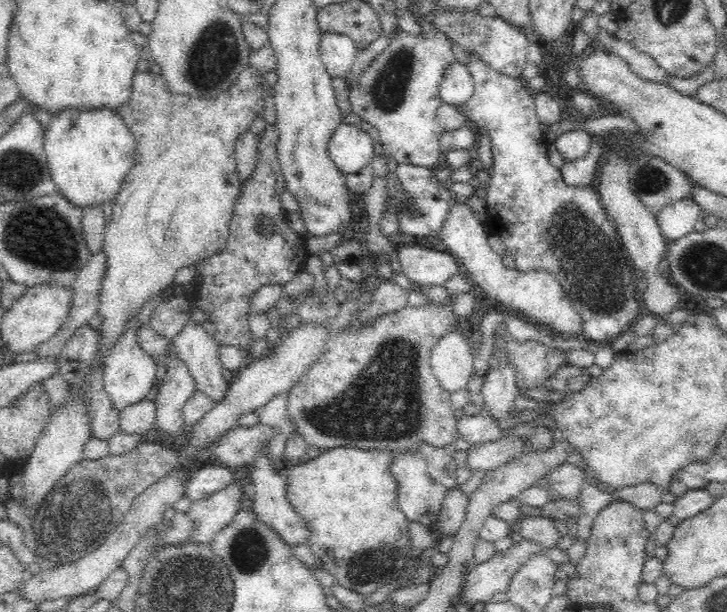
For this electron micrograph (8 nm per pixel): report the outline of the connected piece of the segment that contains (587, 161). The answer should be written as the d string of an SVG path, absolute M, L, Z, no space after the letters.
M592 140L584 158L566 162L559 168L562 180L571 187L594 185L601 165L600 160L602 160L602 148L596 141Z

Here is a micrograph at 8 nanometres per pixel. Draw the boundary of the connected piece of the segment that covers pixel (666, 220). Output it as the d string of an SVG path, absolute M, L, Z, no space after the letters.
M691 198L669 204L657 218L661 233L670 240L678 240L692 232L698 219L702 218L701 208Z

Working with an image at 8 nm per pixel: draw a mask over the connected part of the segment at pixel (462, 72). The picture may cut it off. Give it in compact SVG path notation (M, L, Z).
M454 60L442 76L440 86L441 102L461 107L464 102L472 97L475 88L474 82L472 75L469 74L464 64Z

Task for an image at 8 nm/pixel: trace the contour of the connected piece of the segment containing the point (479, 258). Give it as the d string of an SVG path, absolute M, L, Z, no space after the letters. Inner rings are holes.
M452 198L448 214L442 222L442 228L436 234L436 240L447 248L448 254L457 259L468 280L481 288L488 296L494 296L496 301L506 308L506 312L536 326L545 328L545 331L567 340L576 336L583 337L583 320L574 311L566 291L550 273L546 271L522 272L510 269L502 263L502 257L488 245L488 236L482 221L474 215L473 210L464 200Z

